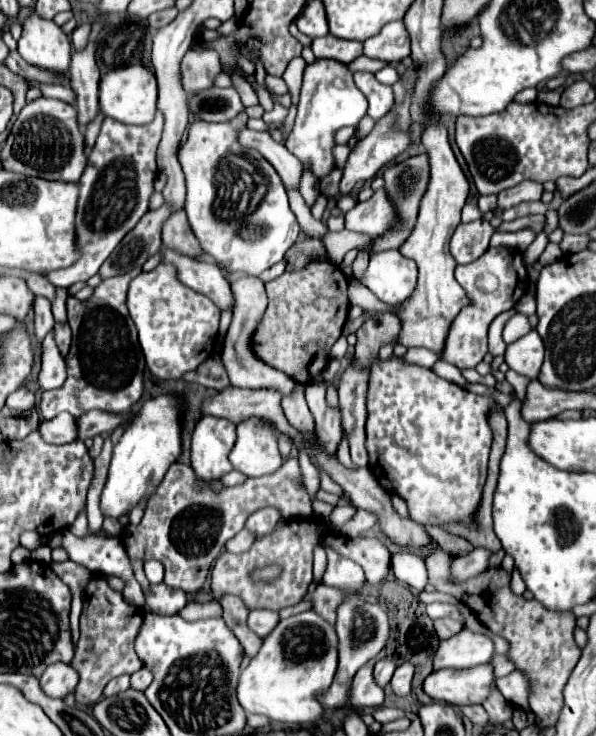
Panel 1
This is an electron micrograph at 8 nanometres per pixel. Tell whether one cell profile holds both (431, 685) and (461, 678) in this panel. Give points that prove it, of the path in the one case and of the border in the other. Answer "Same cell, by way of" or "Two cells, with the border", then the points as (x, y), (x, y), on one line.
Same cell, by way of (446, 683)

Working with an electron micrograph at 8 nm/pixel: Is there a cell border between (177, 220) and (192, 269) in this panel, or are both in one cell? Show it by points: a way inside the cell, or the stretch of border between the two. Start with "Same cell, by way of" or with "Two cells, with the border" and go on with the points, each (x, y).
Two cells, with the border (163, 246), (168, 247), (168, 249), (173, 249), (178, 253), (184, 254), (185, 256), (196, 258)

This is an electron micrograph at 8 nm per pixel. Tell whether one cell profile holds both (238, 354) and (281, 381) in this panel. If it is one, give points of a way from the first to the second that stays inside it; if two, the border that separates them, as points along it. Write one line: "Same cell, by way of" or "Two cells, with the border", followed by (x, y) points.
Same cell, by way of (260, 367)

